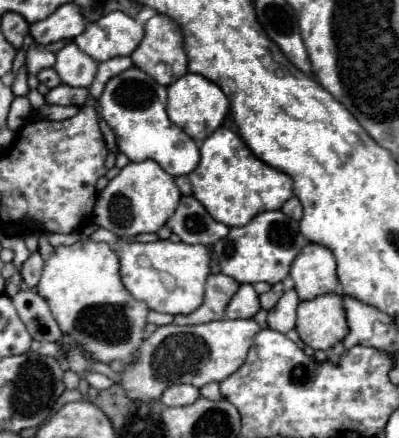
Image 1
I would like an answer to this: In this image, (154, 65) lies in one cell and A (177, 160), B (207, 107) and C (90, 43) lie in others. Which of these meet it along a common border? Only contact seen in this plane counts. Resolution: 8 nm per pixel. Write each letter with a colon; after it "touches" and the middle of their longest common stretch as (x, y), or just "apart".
A: touches (149, 75)
B: touches (177, 79)
C: touches (140, 41)

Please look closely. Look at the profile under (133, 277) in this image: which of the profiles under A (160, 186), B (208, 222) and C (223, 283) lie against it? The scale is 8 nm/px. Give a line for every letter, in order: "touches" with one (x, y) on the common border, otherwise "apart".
A: touches (107, 229)
B: touches (195, 244)
C: touches (202, 299)

